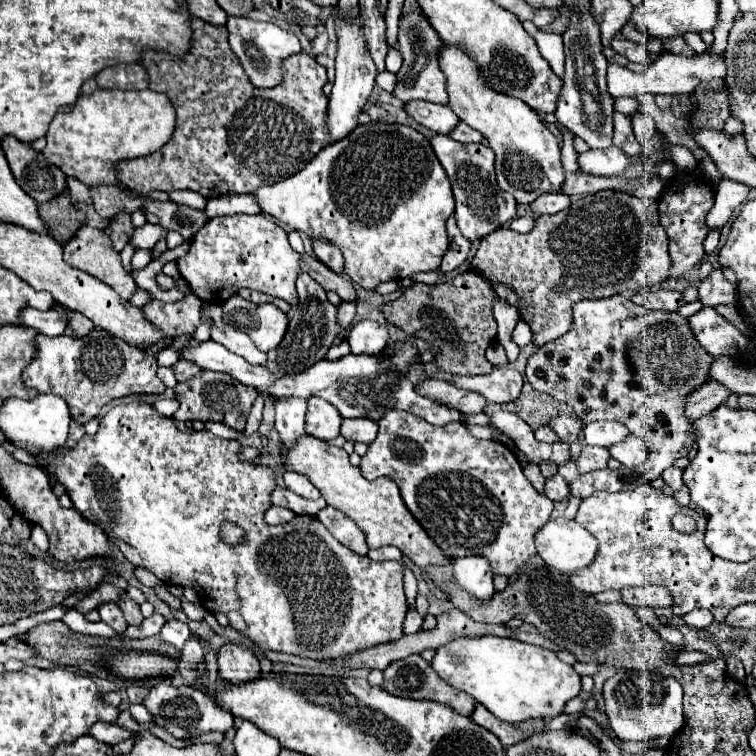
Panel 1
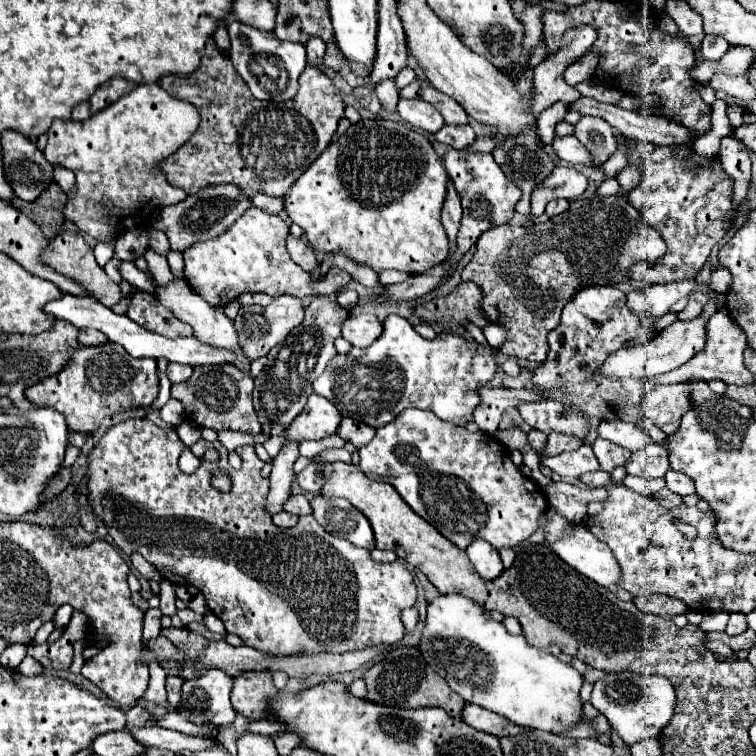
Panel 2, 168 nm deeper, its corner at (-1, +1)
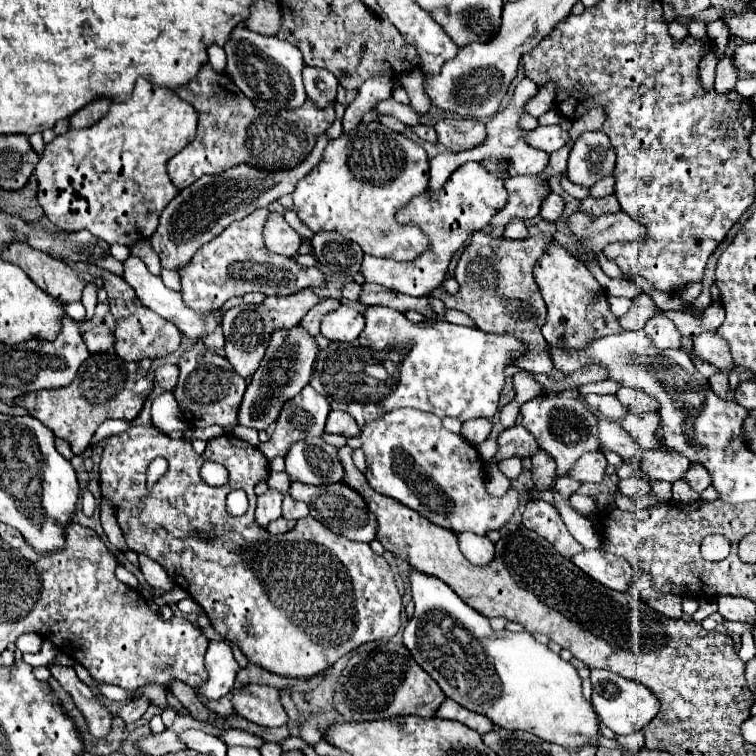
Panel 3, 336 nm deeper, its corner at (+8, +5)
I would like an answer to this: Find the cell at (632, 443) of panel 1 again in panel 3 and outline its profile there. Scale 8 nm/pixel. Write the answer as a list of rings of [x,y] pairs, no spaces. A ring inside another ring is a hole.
[[[662,449],[644,451],[642,453],[642,471],[652,477],[652,481],[678,481],[686,469],[690,467],[690,461],[682,455],[664,453]]]

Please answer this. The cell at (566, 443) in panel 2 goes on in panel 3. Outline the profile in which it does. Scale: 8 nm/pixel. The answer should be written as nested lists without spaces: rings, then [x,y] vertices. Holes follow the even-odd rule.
[[[538,451],[532,457],[532,479],[534,479],[534,491],[548,491],[552,489],[554,477],[556,477],[556,463],[554,459],[550,459],[550,455],[546,455],[544,451]]]

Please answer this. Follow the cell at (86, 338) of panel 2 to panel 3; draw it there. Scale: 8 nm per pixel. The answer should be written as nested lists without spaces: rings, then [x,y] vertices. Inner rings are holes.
[[[104,323],[90,329],[86,335],[84,335],[84,343],[88,347],[90,353],[108,353],[112,347],[114,347],[114,331],[110,331]]]

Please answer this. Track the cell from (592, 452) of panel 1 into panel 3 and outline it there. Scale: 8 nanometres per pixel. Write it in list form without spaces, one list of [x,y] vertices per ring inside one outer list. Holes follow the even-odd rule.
[[[602,419],[598,429],[600,429],[598,435],[600,435],[602,449],[616,451],[622,459],[630,459],[638,453],[638,443],[634,441],[634,437],[626,429],[620,427],[620,423]]]

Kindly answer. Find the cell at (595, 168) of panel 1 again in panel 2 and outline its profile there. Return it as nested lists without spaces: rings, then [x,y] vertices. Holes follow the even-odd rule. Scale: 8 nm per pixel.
[[[569,135],[569,137],[555,137],[553,149],[555,149],[559,159],[563,159],[563,161],[567,161],[571,165],[591,167],[595,163],[591,151],[583,143],[579,143],[573,135]]]

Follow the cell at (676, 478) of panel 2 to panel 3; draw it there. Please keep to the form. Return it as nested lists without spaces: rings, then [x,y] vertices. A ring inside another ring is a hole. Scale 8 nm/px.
[[[692,465],[692,467],[686,471],[684,477],[688,479],[690,487],[692,487],[696,493],[702,493],[706,487],[712,485],[710,473],[708,473],[704,467],[700,467],[700,465]]]

